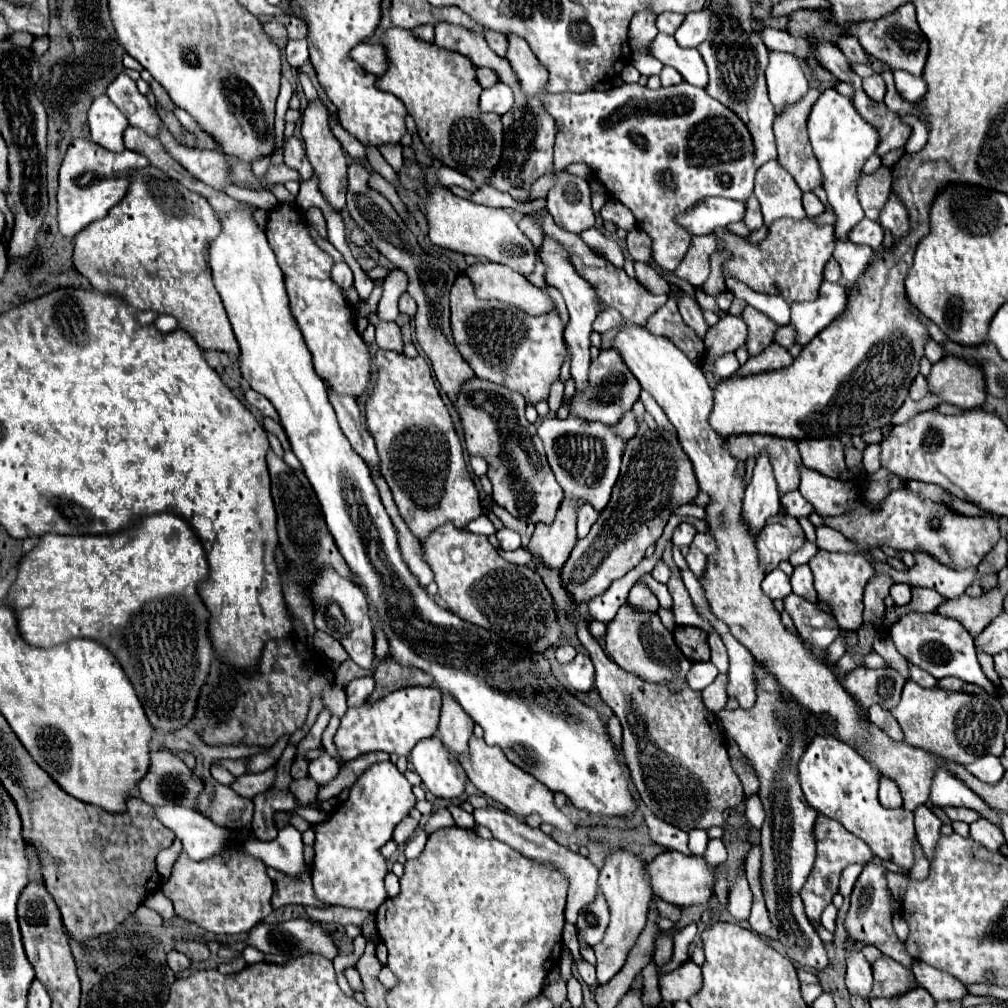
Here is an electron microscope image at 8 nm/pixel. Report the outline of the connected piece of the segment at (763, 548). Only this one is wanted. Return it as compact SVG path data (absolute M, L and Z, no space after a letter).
M773 516L771 520L767 520L767 524L759 532L759 540L757 540L759 562L765 570L765 574L775 570L781 560L789 560L789 556L797 548L801 548L803 542L805 542L805 534L803 534L797 518Z

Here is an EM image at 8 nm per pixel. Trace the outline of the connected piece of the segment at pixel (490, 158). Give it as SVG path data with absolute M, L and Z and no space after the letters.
M389 28L383 34L381 44L387 52L387 72L377 78L377 88L383 92L395 94L407 108L407 112L415 118L419 136L423 144L449 168L455 168L469 178L477 182L477 186L483 186L487 182L487 176L495 170L495 164L499 164L499 156L503 150L503 128L501 118L497 114L483 114L479 110L479 94L481 86L477 82L477 68L475 64L457 52L451 52L447 48L439 48L437 44L423 42L417 38L411 30L405 28Z

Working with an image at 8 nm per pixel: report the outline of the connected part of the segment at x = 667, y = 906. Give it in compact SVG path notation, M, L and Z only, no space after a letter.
M661 899L653 900L651 907L655 906L659 914L663 918L668 918L676 923L681 917L681 908L670 903L667 903Z

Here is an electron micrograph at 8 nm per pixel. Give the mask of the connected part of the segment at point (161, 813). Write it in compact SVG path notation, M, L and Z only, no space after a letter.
M165 804L153 806L153 812L161 824L175 832L175 836L183 842L183 850L193 856L193 860L211 858L215 852L221 852L231 840L231 832L227 828L213 824L197 810Z

